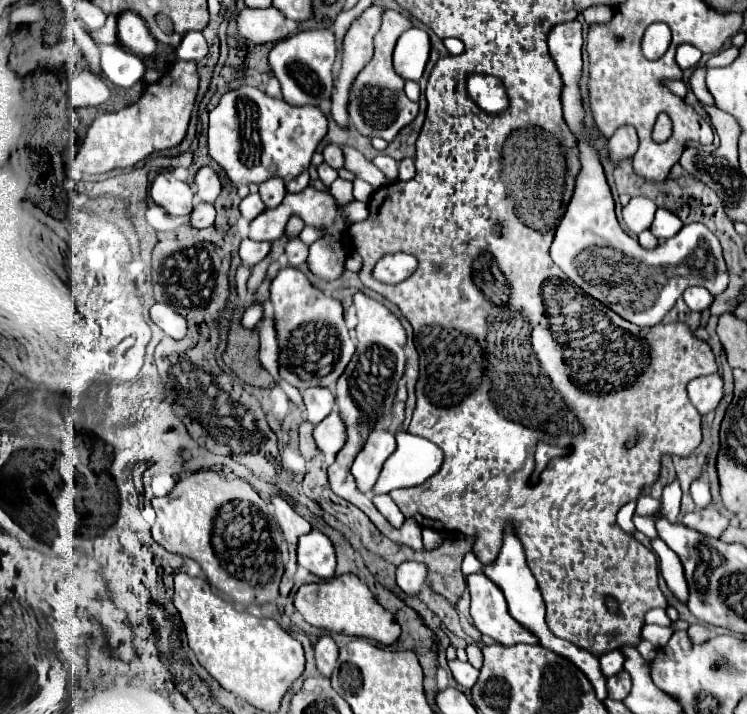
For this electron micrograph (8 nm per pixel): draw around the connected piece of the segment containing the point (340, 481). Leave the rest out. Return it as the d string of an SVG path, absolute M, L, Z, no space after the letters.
M356 292L354 294L354 308L356 308L356 318L358 318L358 326L356 326L356 352L346 368L346 372L340 376L338 380L338 410L340 410L340 418L346 424L346 444L344 448L336 454L336 460L328 466L328 478L330 478L330 488L334 494L342 496L344 500L348 500L350 504L358 506L374 524L376 528L388 536L390 540L396 540L398 544L410 546L414 550L422 550L422 526L416 524L416 520L406 518L402 528L394 528L372 504L372 500L366 494L360 494L356 488L356 482L352 480L350 474L350 466L356 458L356 454L362 450L362 446L366 444L368 434L374 430L374 426L384 418L390 416L392 412L392 400L396 394L396 386L400 382L400 378L404 376L406 370L406 358L404 358L404 344L406 344L406 330L400 324L400 320L380 302L372 300L370 296L366 296L364 292Z

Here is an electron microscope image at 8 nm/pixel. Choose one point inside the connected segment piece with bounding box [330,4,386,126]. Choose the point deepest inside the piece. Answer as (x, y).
(358, 41)

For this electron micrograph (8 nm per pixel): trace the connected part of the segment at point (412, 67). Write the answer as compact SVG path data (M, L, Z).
M420 28L406 30L394 48L394 70L404 80L418 82L424 74L424 66L430 56L430 38Z

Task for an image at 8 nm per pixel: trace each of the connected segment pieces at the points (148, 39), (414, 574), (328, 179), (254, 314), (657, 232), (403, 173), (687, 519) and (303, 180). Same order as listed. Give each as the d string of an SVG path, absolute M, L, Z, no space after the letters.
M122 12L118 16L118 40L128 50L150 56L156 50L156 38L150 34L148 26L136 12Z
M402 562L396 568L396 580L398 586L408 594L408 596L416 596L426 580L428 574L428 566L422 562Z
M322 162L318 166L318 174L320 174L320 180L324 182L324 186L330 186L336 178L338 178L338 170L334 170L332 166L328 166L326 162Z
M252 304L246 312L244 312L244 318L242 318L242 324L246 326L246 328L254 328L256 324L258 324L258 320L262 318L262 314L264 314L264 308L262 308L262 304Z
M658 208L656 210L656 218L650 226L650 232L656 236L656 238L672 238L680 232L682 228L682 220L674 214L674 212L668 212L666 208Z
M402 158L398 180L410 180L412 176L414 176L414 158Z
M708 504L706 508L702 510L694 510L694 512L688 512L684 518L682 518L684 524L688 524L690 528L696 528L698 532L704 532L706 536L712 536L712 538L720 538L720 534L726 530L728 526L728 518L724 514L720 514L714 504Z
M302 172L302 174L296 176L294 180L286 182L286 190L288 190L288 192L302 192L302 190L308 186L308 182L310 182L308 172Z

